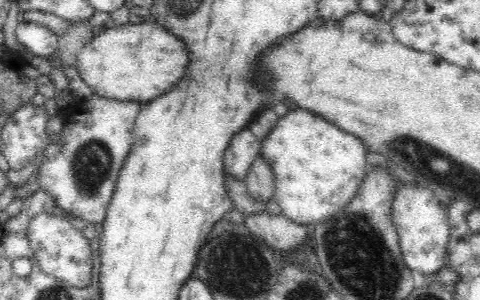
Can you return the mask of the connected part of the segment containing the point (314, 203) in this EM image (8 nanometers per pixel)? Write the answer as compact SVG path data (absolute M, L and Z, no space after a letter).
M300 107L288 111L278 119L278 124L272 128L272 132L262 140L262 150L259 155L271 165L275 177L275 194L273 199L282 209L281 215L286 216L295 224L310 224L324 221L332 214L339 212L358 194L358 188L367 176L368 164L366 160L366 148L362 139L350 134L334 123L324 119L314 112Z

